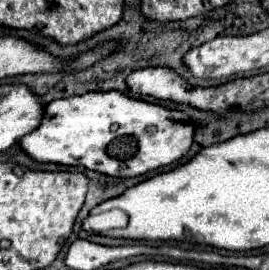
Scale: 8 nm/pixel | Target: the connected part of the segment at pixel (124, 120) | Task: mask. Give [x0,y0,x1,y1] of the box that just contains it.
[21,90,197,178]

